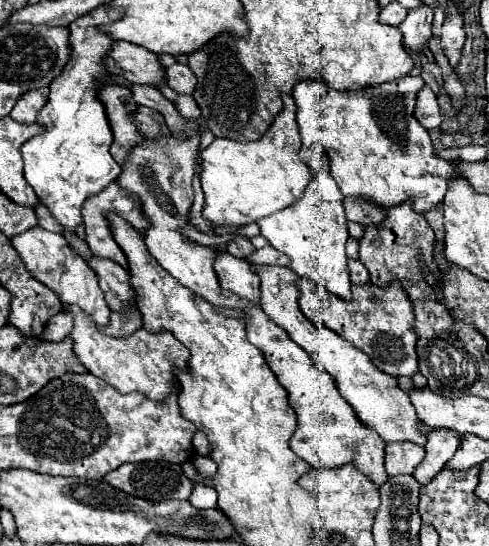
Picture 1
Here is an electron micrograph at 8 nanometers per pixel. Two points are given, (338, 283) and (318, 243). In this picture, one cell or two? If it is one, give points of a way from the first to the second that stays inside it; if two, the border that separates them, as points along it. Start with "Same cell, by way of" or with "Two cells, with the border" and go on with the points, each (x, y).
Same cell, by way of (332, 274)

